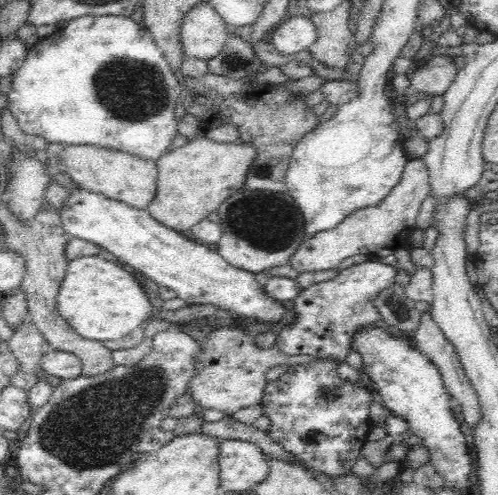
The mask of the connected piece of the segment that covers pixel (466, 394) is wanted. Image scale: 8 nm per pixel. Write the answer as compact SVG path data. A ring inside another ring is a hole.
M422 313L418 327L416 327L412 333L412 342L415 343L415 348L426 355L428 359L430 359L430 362L438 368L440 374L442 374L444 386L450 393L451 398L458 400L459 405L462 406L464 422L466 422L469 428L473 430L481 417L478 397L476 396L473 386L470 384L469 378L466 376L465 370L460 362L460 357L456 354L456 349L454 349L450 344L450 341L446 339L446 336L444 336L440 327L436 325L431 314Z

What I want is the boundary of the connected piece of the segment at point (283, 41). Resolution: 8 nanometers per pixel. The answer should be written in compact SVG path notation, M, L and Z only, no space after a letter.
M295 16L285 20L282 24L278 24L268 42L276 48L280 54L293 55L308 48L316 42L318 31L316 25L311 21L310 17Z

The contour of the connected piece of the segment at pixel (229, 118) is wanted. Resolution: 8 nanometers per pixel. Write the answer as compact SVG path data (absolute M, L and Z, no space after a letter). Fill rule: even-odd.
M262 62L262 66L258 68L258 72L254 72L252 76L246 78L232 78L231 76L218 76L208 72L202 78L190 78L189 76L181 76L181 84L184 90L180 96L180 105L185 108L185 112L194 115L201 122L203 130L222 125L236 125L238 129L238 141L242 143L252 143L258 151L258 156L252 164L248 179L243 187L244 190L262 190L268 192L286 193L285 177L291 161L291 156L296 144L303 139L311 130L316 128L319 123L318 117L312 112L312 107L306 106L284 106L286 102L292 100L292 95L281 84L262 84L256 85L251 83L251 78L260 72L264 72L268 66Z

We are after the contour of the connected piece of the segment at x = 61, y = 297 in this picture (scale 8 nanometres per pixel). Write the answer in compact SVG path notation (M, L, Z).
M84 256L69 261L64 280L60 284L60 292L56 296L57 315L62 316L76 331L76 334L96 342L118 340L130 334L132 330L143 327L153 317L152 309L156 304L150 302L150 294L142 290L142 282L136 282L136 276L122 268L121 265L104 260L100 256Z

